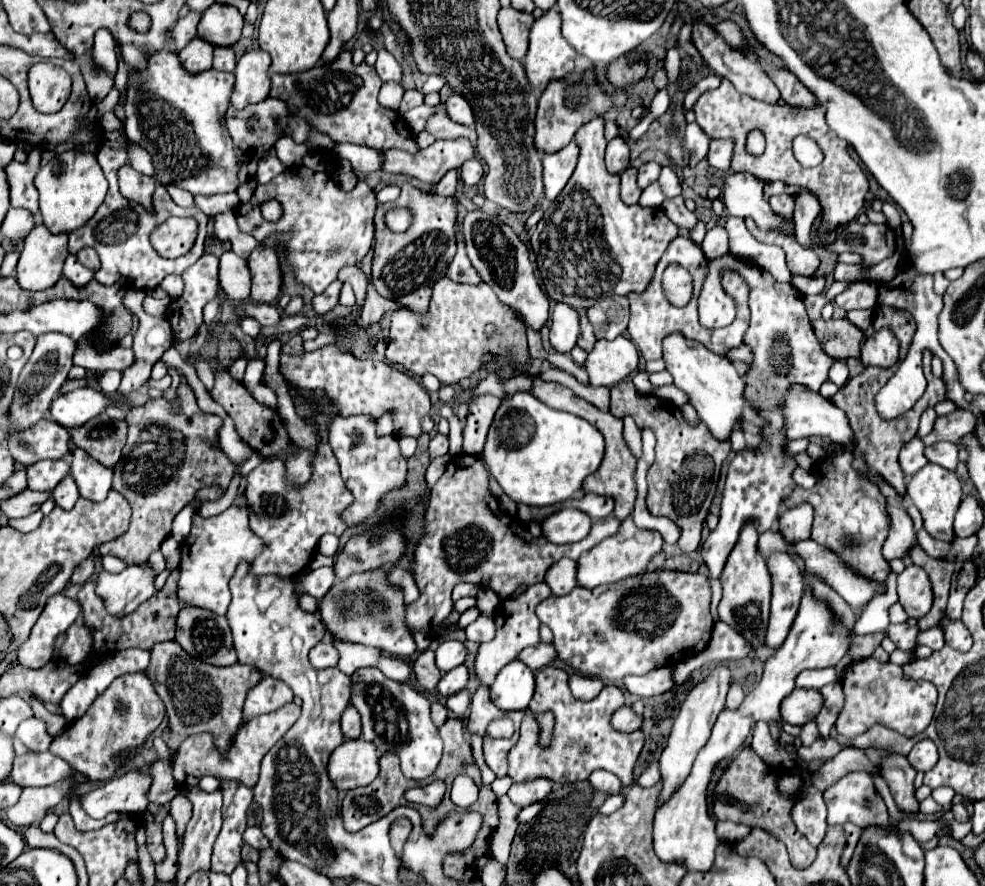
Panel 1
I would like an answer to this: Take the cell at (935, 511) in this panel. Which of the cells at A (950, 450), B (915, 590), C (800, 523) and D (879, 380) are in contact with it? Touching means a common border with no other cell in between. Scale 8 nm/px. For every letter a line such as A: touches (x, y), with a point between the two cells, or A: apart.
A: touches (942, 466)
B: apart
C: apart
D: touches (906, 488)

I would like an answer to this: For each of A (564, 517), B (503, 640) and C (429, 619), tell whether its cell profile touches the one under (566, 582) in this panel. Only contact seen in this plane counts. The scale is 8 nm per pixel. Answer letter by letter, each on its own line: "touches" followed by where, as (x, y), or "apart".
A: apart
B: touches (548, 586)
C: touches (556, 563)

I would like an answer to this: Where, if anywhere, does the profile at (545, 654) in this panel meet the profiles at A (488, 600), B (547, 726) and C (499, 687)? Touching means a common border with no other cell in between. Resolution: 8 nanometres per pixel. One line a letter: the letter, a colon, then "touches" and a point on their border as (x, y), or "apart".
A: apart
B: apart
C: touches (526, 665)

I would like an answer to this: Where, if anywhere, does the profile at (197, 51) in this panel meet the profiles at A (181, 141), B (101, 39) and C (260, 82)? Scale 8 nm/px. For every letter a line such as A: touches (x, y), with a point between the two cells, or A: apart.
A: touches (186, 68)
B: apart
C: apart

